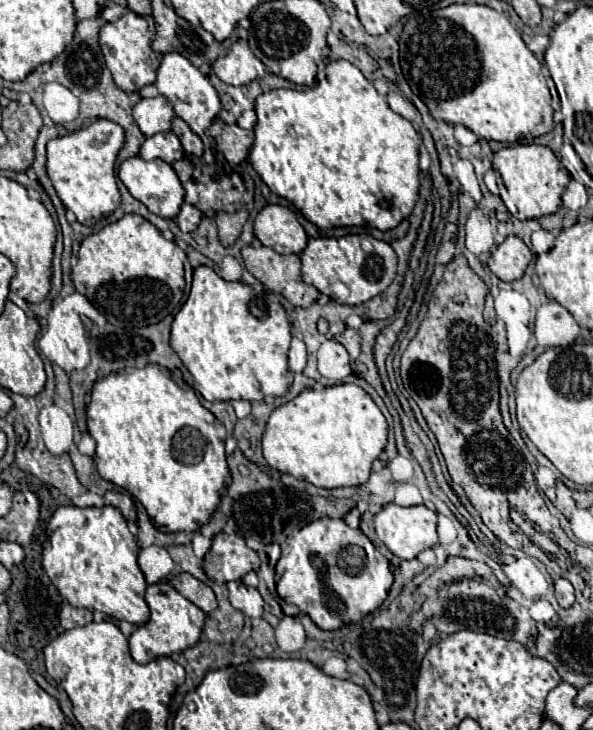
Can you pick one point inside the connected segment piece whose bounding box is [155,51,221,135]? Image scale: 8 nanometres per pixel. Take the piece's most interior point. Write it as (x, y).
(194, 99)

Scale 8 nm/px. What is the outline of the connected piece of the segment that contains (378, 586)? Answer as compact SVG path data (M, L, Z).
M353 508L343 519L323 517L305 525L287 541L275 567L279 597L297 605L323 631L363 619L387 599L393 585L389 561L359 531L360 519L361 513Z

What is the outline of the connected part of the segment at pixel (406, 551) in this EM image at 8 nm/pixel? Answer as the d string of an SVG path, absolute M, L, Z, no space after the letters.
M395 503L385 505L373 519L373 527L381 543L397 555L399 559L415 559L423 549L429 549L437 545L437 513L427 509L425 505L415 505L415 507L399 507Z

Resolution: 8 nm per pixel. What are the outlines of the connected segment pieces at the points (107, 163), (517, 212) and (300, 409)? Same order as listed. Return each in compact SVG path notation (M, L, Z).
M97 119L89 127L51 139L46 145L47 175L65 209L73 211L77 221L87 227L97 219L111 215L121 203L115 179L115 159L123 141L125 133L119 125L109 119Z
M511 145L499 149L492 160L499 174L498 188L507 211L517 219L535 219L551 215L561 207L561 193L571 181L569 171L559 163L549 147L543 145Z
M357 385L305 389L293 401L273 409L263 433L265 461L315 487L357 487L369 479L371 463L387 443L387 421L375 401Z

